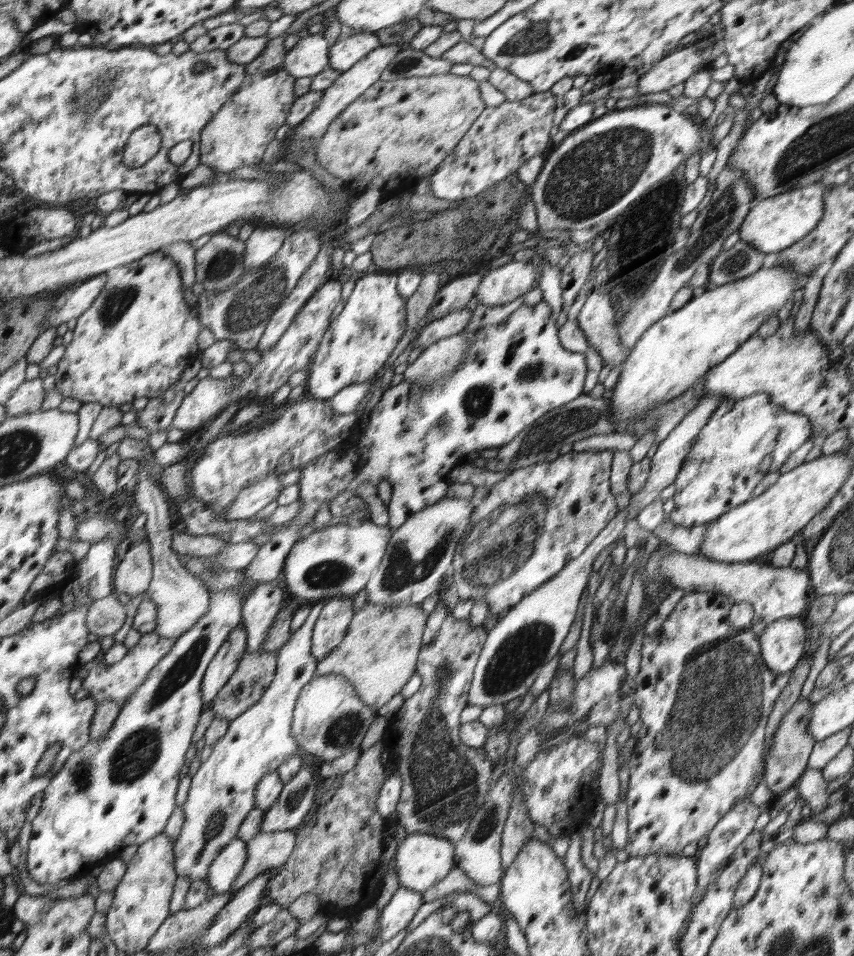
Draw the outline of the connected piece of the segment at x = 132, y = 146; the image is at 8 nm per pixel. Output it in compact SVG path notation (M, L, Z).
M154 124L140 126L126 140L124 164L127 168L139 168L151 160L160 150L161 136Z

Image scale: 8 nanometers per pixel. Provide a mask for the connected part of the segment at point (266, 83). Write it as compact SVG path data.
M281 67L262 76L253 76L242 83L242 92L234 95L234 100L214 115L214 124L201 132L201 164L212 170L231 173L238 168L258 165L263 162L266 146L274 138L274 133L284 124L288 111L294 104L294 82L296 77L286 73Z

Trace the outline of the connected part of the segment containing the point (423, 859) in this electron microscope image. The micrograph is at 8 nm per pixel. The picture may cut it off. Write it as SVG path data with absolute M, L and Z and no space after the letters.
M421 832L408 833L396 851L396 872L399 886L423 892L436 882L442 880L456 865L456 845L446 837L424 834Z

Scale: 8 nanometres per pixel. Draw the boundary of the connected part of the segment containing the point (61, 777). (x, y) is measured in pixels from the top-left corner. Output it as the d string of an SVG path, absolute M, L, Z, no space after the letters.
M211 591L208 614L176 640L169 654L153 668L133 696L122 704L105 738L90 740L84 748L68 757L43 792L40 812L32 821L32 835L26 852L26 868L32 880L38 884L60 882L76 874L84 860L96 862L116 850L140 846L163 833L174 810L174 794L184 766L184 754L190 746L196 722L205 711L202 699L205 672L222 644L243 622L246 597L244 591Z

